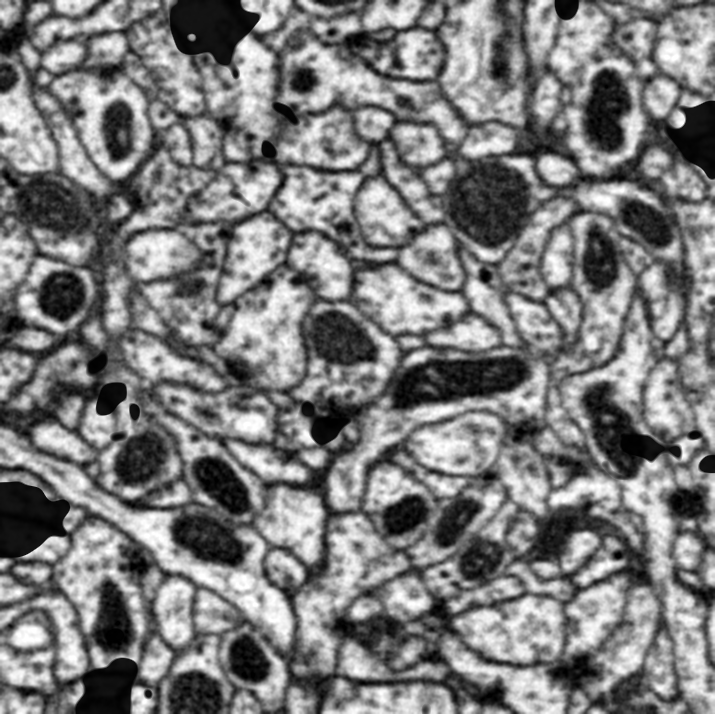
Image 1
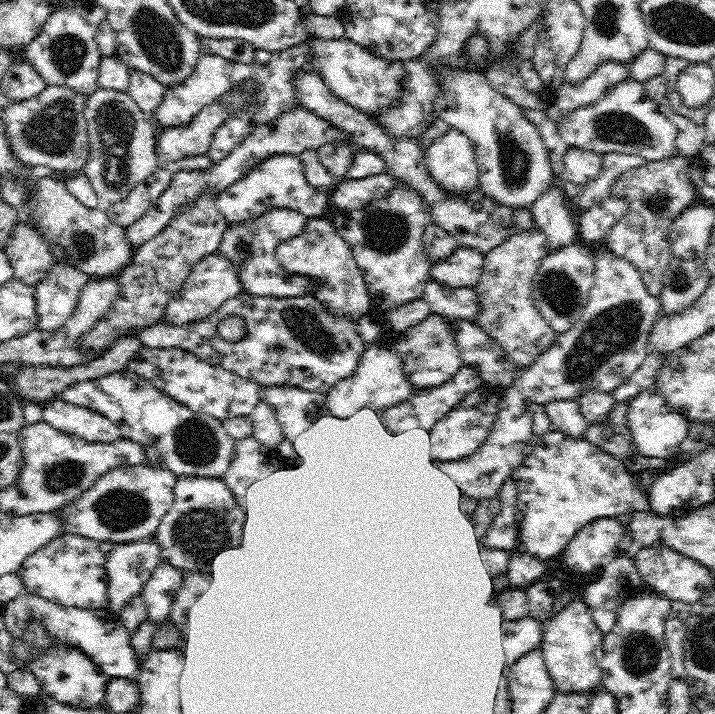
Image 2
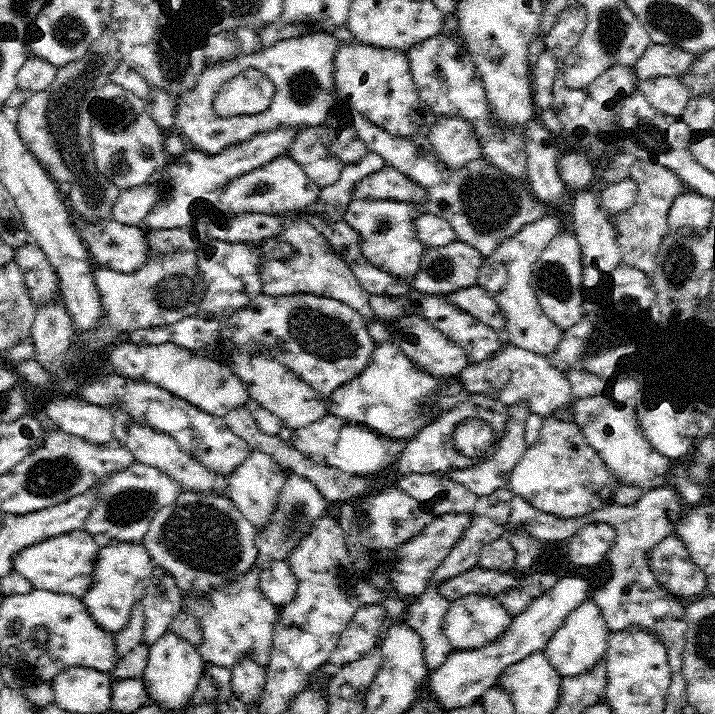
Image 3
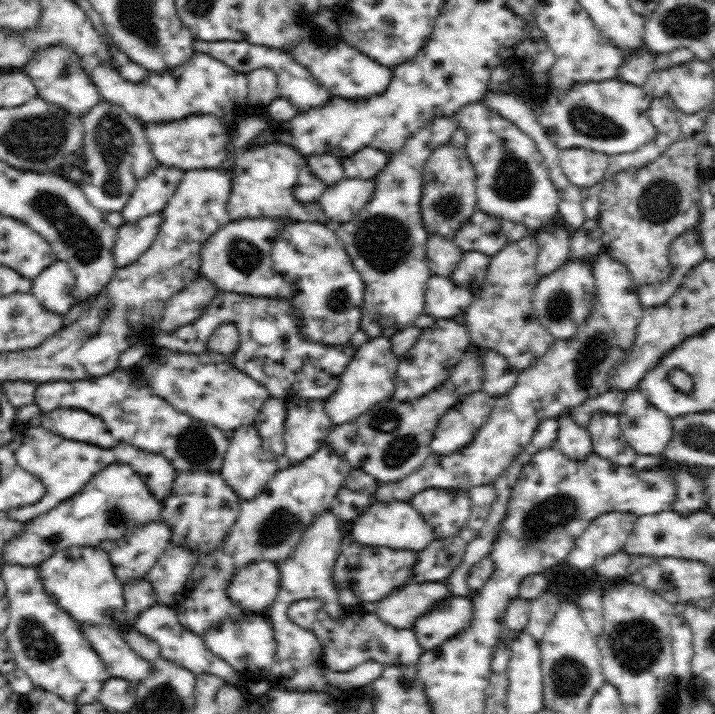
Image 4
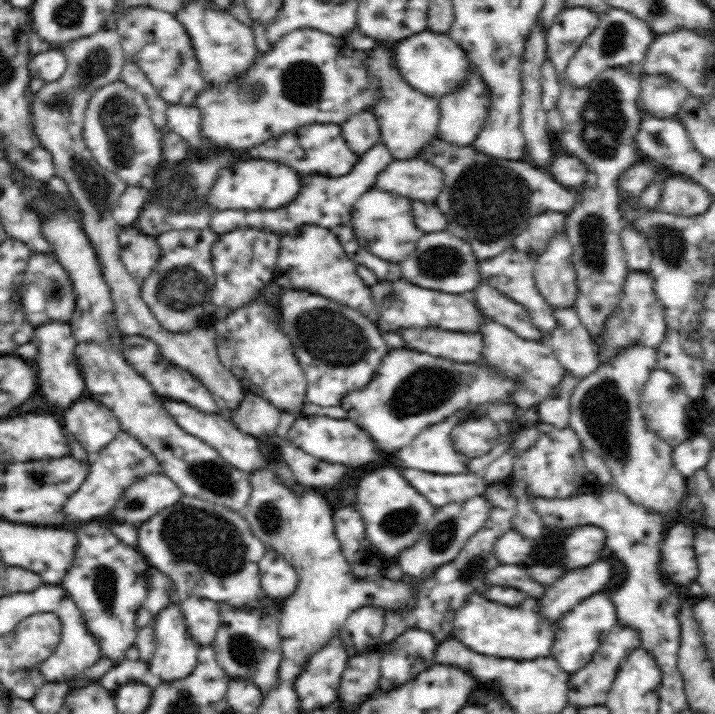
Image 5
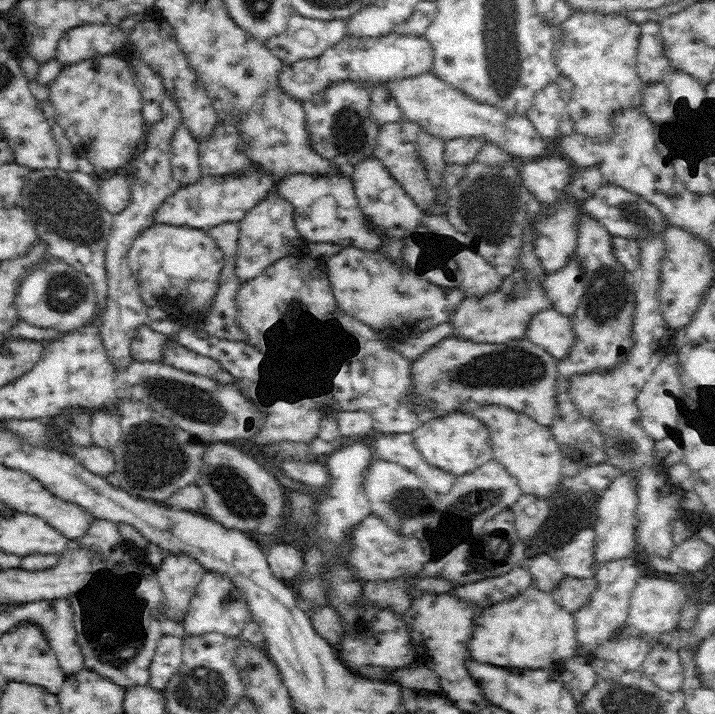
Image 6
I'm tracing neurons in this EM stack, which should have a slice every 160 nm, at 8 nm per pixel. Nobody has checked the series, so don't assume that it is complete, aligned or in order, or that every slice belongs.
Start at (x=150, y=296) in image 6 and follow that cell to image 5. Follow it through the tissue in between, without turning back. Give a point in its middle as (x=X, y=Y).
(x=139, y=252)

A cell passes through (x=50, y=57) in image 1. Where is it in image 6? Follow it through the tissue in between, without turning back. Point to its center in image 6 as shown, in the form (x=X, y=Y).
(x=85, y=42)

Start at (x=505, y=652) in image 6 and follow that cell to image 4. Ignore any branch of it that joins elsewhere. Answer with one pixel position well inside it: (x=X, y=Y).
(x=452, y=617)

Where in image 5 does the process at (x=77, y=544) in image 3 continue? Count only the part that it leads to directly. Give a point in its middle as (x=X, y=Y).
(x=47, y=551)

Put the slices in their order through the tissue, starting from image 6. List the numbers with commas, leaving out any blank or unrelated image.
6, 1, 5, 3, 2, 4

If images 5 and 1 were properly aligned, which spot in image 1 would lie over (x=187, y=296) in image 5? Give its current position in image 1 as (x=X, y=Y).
(x=187, y=296)

